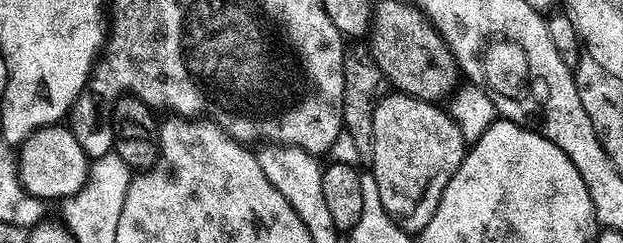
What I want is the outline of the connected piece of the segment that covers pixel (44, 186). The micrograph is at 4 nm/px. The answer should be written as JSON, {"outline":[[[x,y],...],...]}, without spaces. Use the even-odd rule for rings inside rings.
{"outline":[[[71,127],[39,128],[23,137],[21,144],[24,145],[18,148],[18,167],[20,181],[26,191],[45,202],[63,202],[78,190],[82,190],[88,177],[90,158],[84,153],[82,146],[78,146],[78,138],[74,138]]]}

